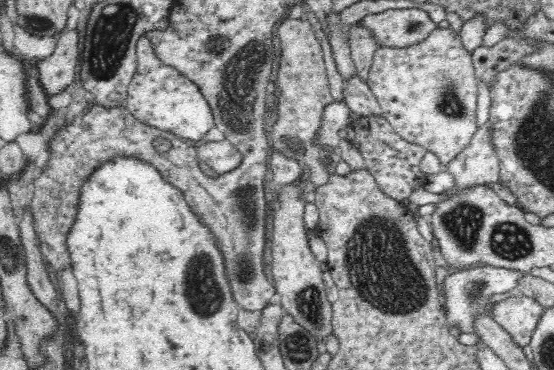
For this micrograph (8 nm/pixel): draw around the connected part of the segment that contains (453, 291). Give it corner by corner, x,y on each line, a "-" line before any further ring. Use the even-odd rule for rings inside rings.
491,266
449,271
447,277
443,279
443,287
441,287
444,322
448,327
453,327
453,331
477,335
476,322
482,314
487,314
482,309
482,307
485,307
487,299
495,293
516,292
516,281
520,277
521,273
515,270

